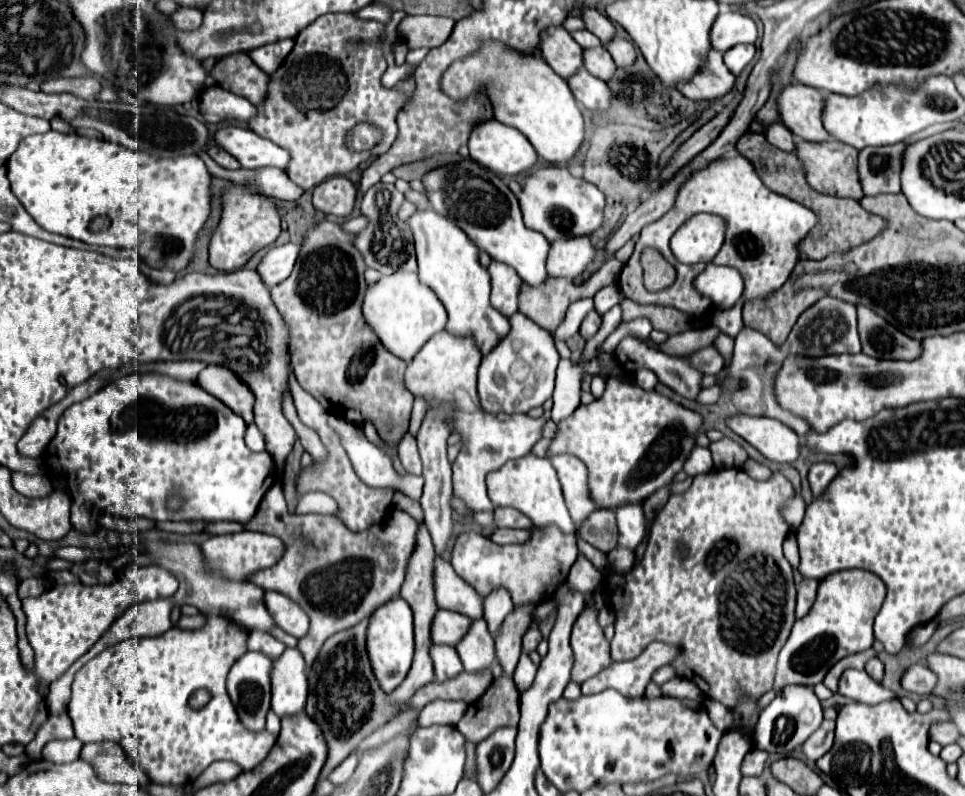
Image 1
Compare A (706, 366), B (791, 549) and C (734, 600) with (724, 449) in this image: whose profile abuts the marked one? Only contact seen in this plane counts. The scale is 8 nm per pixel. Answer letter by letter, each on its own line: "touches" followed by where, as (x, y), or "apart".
A: apart
B: apart
C: touches (728, 467)

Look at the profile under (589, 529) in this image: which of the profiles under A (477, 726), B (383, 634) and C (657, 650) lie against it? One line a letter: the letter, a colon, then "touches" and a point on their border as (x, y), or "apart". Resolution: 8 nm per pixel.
A: apart
B: apart
C: apart

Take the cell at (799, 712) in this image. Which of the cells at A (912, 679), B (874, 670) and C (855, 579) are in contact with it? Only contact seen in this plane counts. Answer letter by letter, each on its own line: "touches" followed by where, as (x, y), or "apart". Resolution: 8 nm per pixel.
A: apart
B: apart
C: touches (796, 684)

